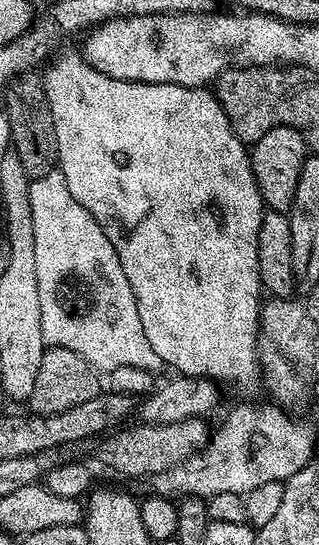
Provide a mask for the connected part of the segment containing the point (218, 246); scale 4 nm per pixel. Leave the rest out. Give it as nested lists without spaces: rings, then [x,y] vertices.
[[[74,51],[65,57],[59,57],[47,66],[48,73],[43,74],[50,115],[54,115],[54,135],[58,139],[58,168],[66,179],[66,187],[70,187],[70,195],[74,195],[74,199],[78,199],[78,203],[82,203],[82,207],[86,207],[86,211],[94,215],[96,222],[106,231],[106,239],[114,243],[114,251],[118,251],[122,271],[126,271],[126,279],[130,279],[130,287],[138,303],[138,319],[142,319],[142,331],[150,347],[154,347],[165,366],[169,370],[172,368],[177,374],[206,377],[217,383],[233,381],[240,389],[256,389],[258,382],[252,378],[252,373],[262,373],[258,360],[262,304],[262,286],[258,271],[258,227],[262,227],[266,206],[254,179],[250,153],[245,142],[241,141],[230,127],[226,113],[222,111],[220,101],[211,88],[119,81],[88,65],[79,52]]]

